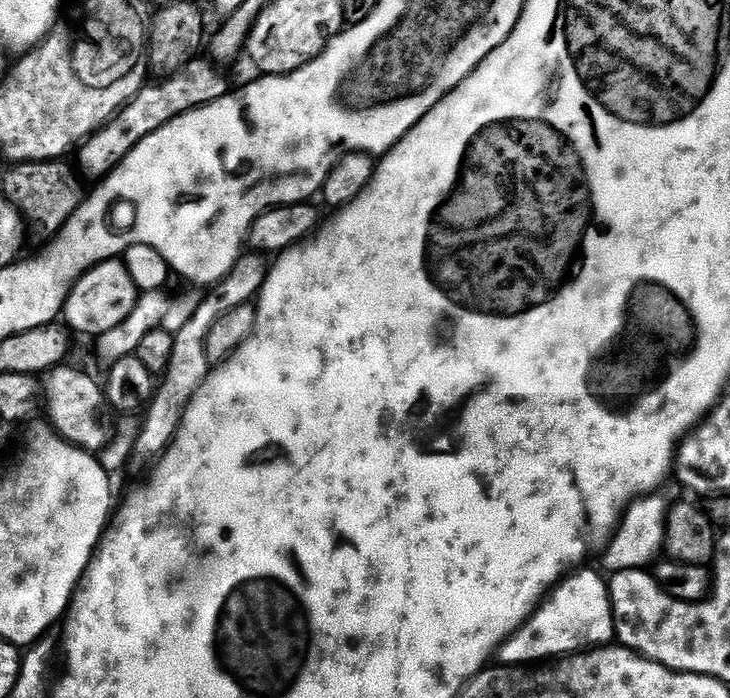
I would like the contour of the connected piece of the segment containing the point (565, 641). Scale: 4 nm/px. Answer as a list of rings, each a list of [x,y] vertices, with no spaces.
[[[573,571],[567,578],[561,580],[540,607],[532,613],[532,617],[500,647],[498,660],[501,665],[530,666],[535,662],[546,662],[551,658],[559,658],[581,650],[608,646],[613,643],[612,601],[608,597],[605,577],[600,577],[596,572],[584,571]]]

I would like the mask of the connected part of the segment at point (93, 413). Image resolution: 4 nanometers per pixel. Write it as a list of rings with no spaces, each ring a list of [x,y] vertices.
[[[61,366],[52,368],[42,376],[42,408],[48,411],[47,423],[55,428],[62,439],[68,440],[74,446],[85,452],[99,453],[110,440],[110,435],[100,428],[100,403],[105,403],[106,397],[99,383],[95,384],[88,376],[83,376],[76,368]]]

